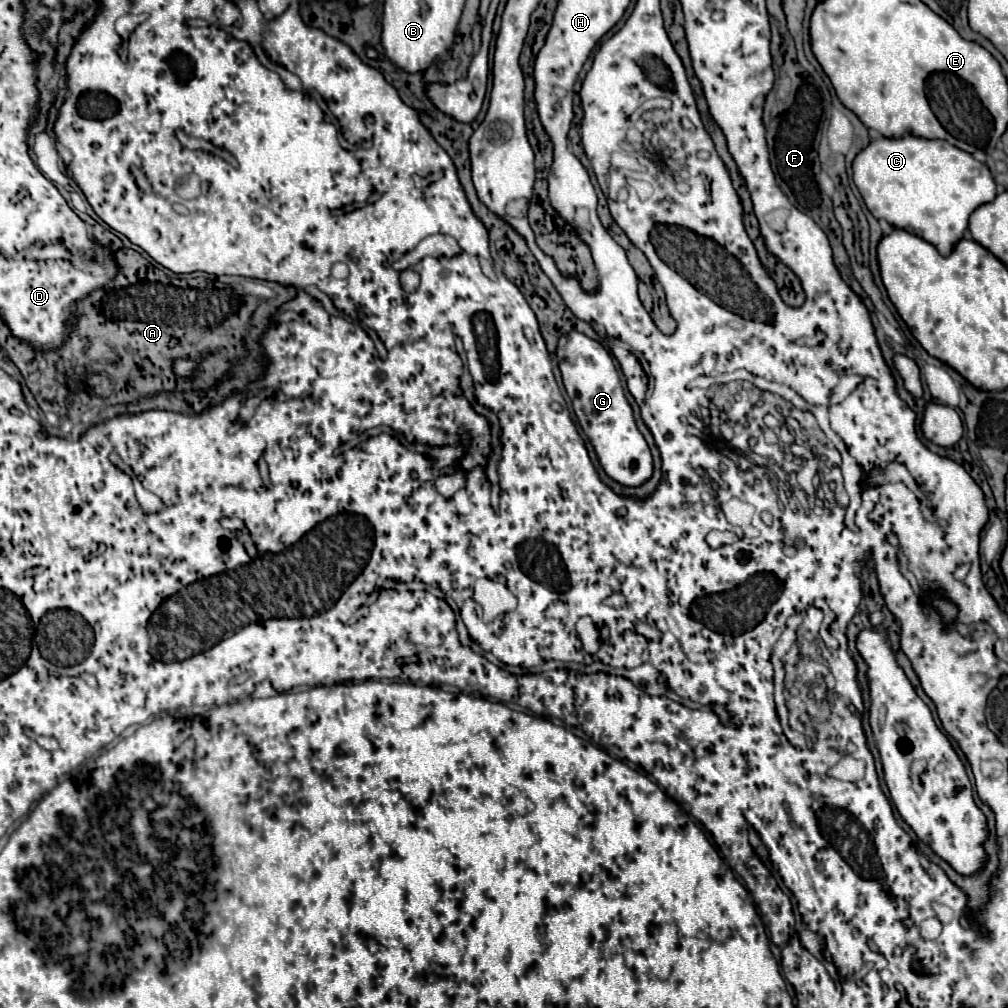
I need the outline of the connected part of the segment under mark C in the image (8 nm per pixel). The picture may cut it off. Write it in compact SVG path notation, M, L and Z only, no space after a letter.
M906 134L902 138L872 138L852 162L852 178L874 218L884 218L888 224L902 228L910 234L922 236L934 244L944 256L952 250L954 240L960 240L968 228L968 216L996 196L996 184L986 164L974 160L968 152L952 146L946 140L928 140Z

